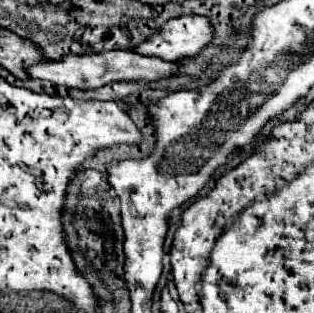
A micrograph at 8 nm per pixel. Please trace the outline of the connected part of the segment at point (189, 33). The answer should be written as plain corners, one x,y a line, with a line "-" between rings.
180,16
170,20
152,40
134,48
144,56
156,56
166,62
178,62
198,56
214,40
214,26
208,16

